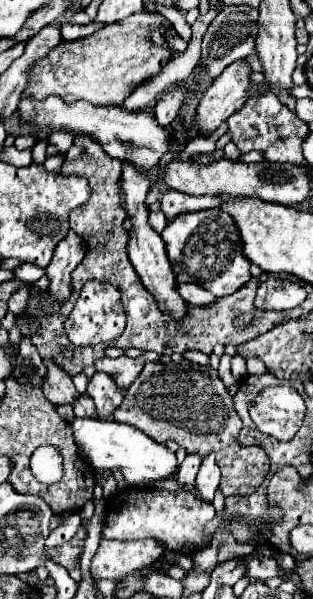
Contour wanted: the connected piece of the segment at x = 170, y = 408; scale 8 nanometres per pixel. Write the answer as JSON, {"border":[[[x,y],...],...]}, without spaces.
{"border":[[[179,361],[179,363],[147,363],[141,371],[141,375],[135,379],[135,383],[127,389],[127,395],[123,403],[115,409],[113,421],[117,423],[127,423],[149,435],[151,439],[165,443],[169,439],[177,441],[181,447],[187,451],[197,451],[201,457],[209,455],[211,451],[217,455],[217,463],[221,465],[221,491],[223,495],[247,495],[255,491],[265,475],[269,473],[269,457],[263,449],[259,447],[239,447],[235,443],[235,435],[239,433],[241,419],[233,409],[233,399],[227,393],[225,385],[217,377],[217,371],[211,369],[209,365],[193,365],[189,361]]]}

